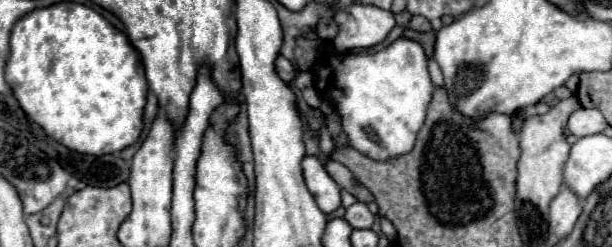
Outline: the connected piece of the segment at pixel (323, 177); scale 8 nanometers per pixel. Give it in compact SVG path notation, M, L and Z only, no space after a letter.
M306 155L302 161L302 169L304 169L306 185L308 185L310 193L314 195L318 207L324 213L332 213L334 209L338 209L340 207L340 187L328 175L328 171L320 163L320 159L314 155Z

